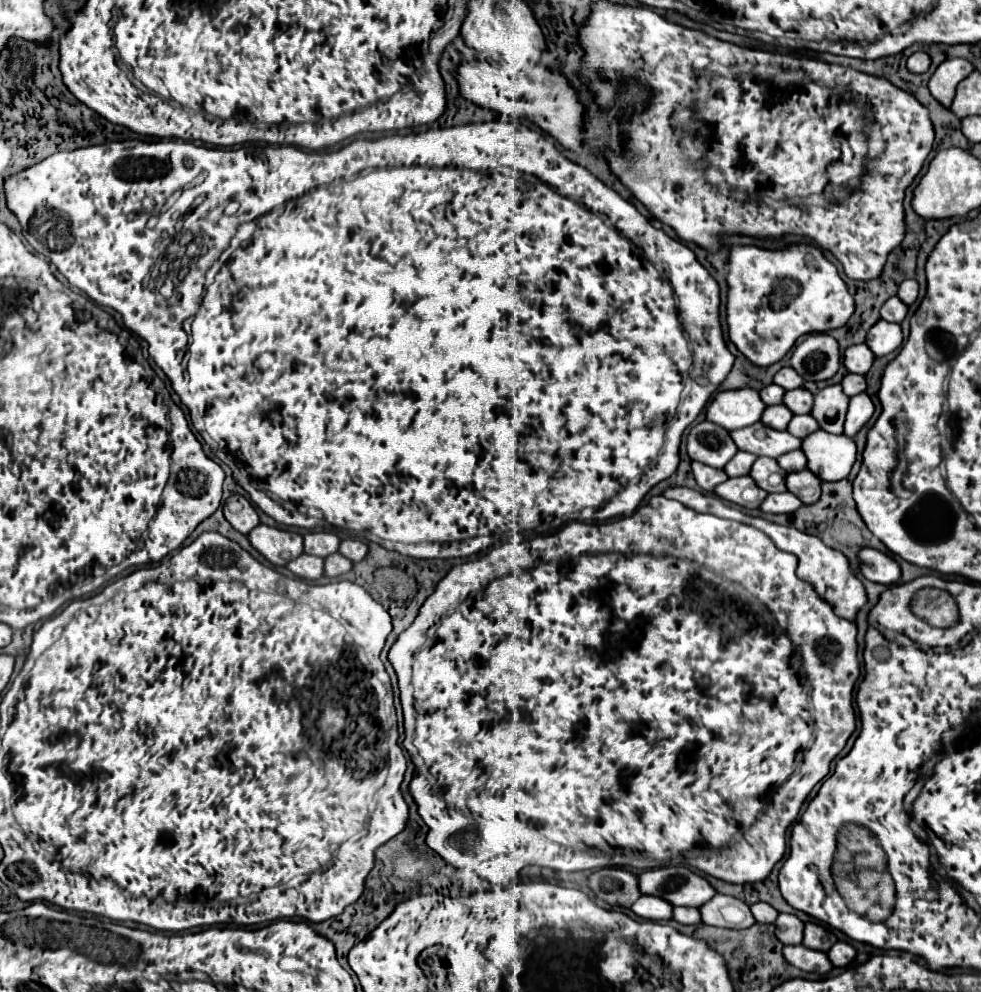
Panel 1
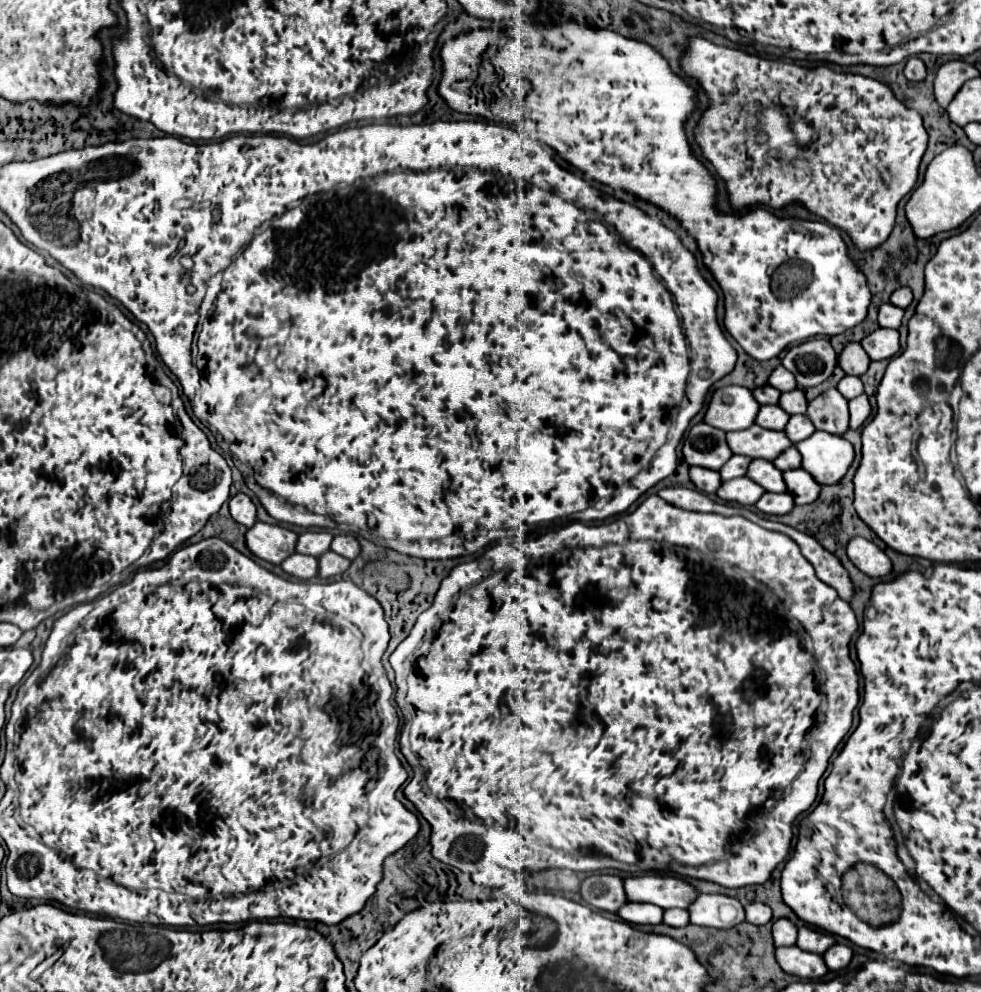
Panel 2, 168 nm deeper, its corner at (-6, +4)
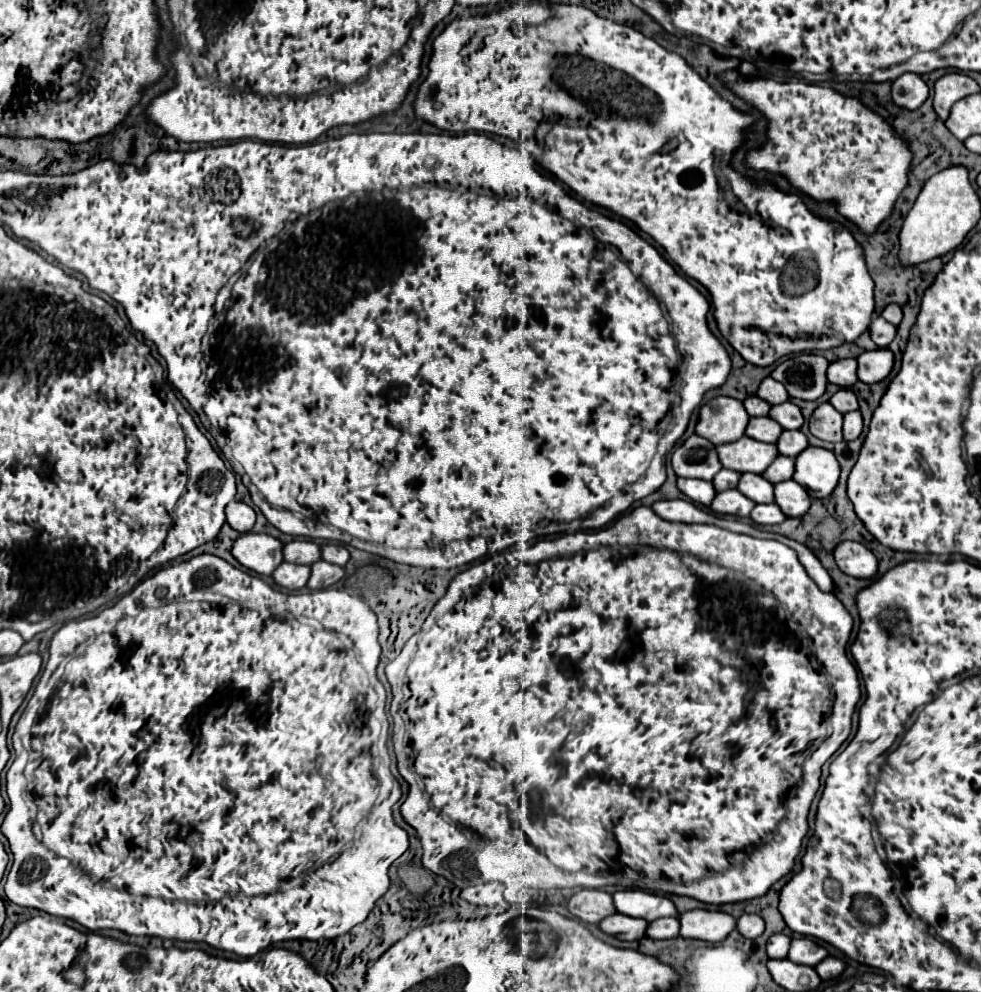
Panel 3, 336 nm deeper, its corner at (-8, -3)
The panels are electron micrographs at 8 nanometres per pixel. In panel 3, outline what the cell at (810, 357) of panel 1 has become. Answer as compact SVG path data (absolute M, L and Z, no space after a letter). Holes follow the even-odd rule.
M791 354L775 370L773 378L783 382L791 398L817 400L827 386L827 358L817 354Z

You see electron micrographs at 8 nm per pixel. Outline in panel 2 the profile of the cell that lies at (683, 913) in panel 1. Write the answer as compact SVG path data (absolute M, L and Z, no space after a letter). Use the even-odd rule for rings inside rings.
M667 909L663 913L663 923L671 927L685 927L689 923L689 915L685 909Z

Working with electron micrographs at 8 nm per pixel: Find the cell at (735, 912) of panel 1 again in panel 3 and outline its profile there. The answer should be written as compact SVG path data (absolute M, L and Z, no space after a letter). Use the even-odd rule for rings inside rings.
M689 910L679 916L681 922L681 936L683 938L697 938L705 942L721 942L737 928L737 920L721 910Z

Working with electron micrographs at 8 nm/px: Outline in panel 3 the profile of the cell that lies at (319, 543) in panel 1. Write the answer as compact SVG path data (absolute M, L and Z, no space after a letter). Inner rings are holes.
M293 540L293 542L285 544L283 554L285 554L287 562L311 566L313 562L321 560L321 546L313 540Z

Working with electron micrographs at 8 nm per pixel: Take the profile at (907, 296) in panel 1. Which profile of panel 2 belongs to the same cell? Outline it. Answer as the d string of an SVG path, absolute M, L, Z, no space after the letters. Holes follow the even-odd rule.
M899 287L897 291L893 291L893 295L891 295L891 299L889 299L891 305L901 307L901 309L905 309L911 301L913 301L913 293L911 293L909 287Z

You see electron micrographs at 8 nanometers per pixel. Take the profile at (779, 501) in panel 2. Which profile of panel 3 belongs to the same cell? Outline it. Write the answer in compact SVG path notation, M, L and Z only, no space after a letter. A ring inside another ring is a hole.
M757 504L751 512L751 518L753 522L767 526L767 524L781 524L787 516L781 512L777 504Z

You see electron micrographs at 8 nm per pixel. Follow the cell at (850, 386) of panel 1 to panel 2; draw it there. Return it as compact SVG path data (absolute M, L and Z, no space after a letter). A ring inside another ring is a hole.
M843 377L839 383L837 383L837 391L845 397L845 399L853 399L853 397L859 397L863 393L863 383L859 377Z

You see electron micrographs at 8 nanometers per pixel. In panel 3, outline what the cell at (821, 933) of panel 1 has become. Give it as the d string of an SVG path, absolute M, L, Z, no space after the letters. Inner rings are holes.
M797 938L791 942L791 950L789 950L789 960L797 962L797 964L807 964L807 966L817 966L823 958L827 956L827 950L817 944L811 938Z

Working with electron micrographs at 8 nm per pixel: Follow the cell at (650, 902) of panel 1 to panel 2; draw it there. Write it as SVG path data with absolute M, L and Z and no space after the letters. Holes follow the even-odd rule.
M625 903L617 915L631 925L657 925L663 919L663 909L649 903Z

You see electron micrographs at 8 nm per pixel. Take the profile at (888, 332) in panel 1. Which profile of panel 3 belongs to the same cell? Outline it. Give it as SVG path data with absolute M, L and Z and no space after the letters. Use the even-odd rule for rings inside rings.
M877 348L871 352L863 352L859 358L859 380L865 384L875 384L887 378L893 368L893 352L889 348Z

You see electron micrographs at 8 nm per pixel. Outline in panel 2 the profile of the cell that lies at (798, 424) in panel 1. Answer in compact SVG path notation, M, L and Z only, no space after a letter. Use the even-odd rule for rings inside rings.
M793 415L793 417L789 419L789 423L787 423L787 429L783 429L783 431L785 431L785 435L791 439L791 443L797 445L799 441L807 439L809 435L813 435L815 427L811 425L811 421L809 421L807 415Z

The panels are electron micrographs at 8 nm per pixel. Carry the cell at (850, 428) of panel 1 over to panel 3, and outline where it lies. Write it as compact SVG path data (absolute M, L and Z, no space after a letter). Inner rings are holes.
M853 410L845 414L845 424L843 424L843 438L845 440L855 440L863 432L863 416L861 410Z

